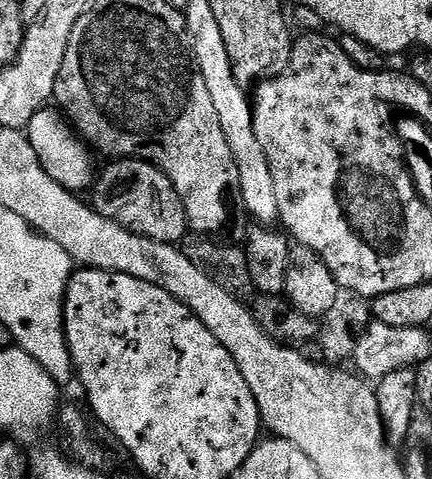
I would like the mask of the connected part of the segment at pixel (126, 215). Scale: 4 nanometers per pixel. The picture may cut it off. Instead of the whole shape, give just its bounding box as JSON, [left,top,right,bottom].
[89,159,189,245]

